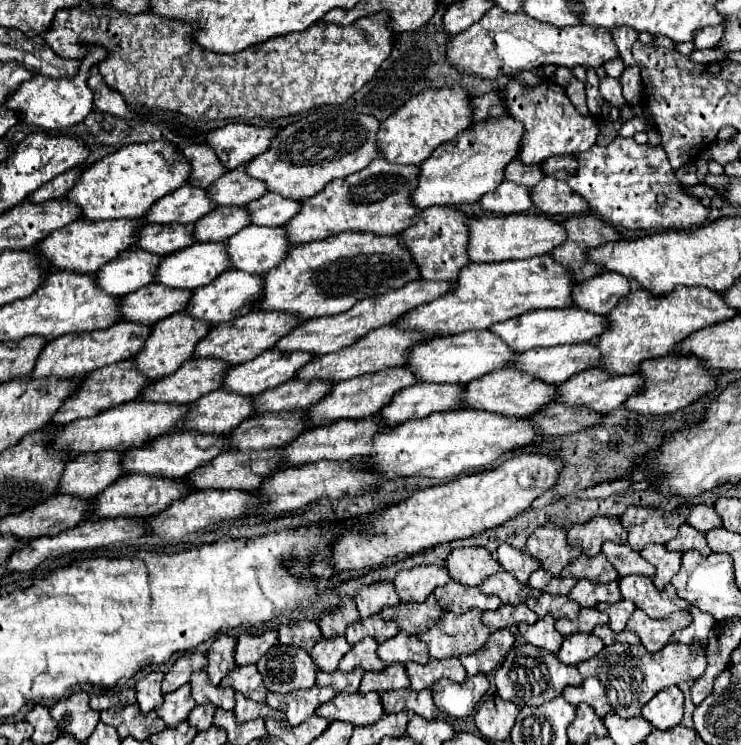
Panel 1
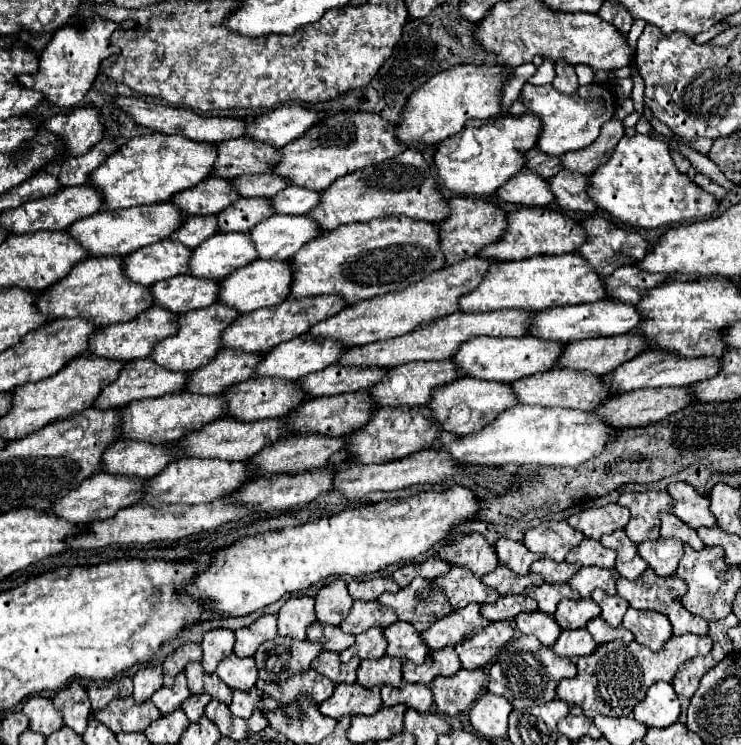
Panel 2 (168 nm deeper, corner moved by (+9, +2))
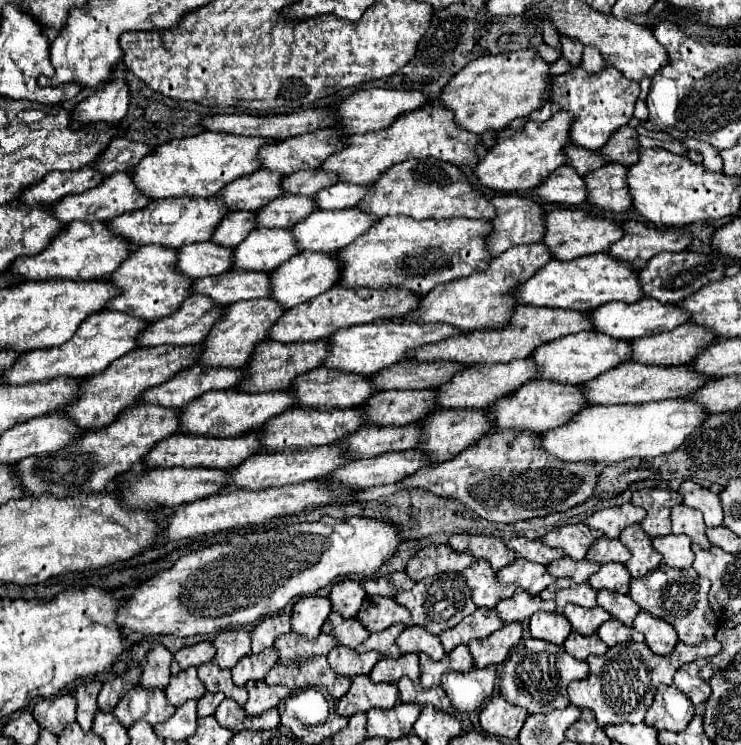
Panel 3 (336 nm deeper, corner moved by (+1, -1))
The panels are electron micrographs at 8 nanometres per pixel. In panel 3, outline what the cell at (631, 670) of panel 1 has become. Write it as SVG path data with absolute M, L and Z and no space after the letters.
M716 639L704 641L696 647L678 641L674 647L674 653L658 657L656 653L652 653L646 647L646 643L636 643L636 641L618 643L618 645L610 647L602 657L592 655L590 659L586 659L590 673L586 679L570 683L570 687L568 687L570 703L580 709L584 709L584 707L592 709L596 713L596 721L600 727L616 725L616 723L624 723L624 721L642 723L648 707L652 705L658 685L662 685L662 683L670 685L678 667L682 667L688 661L694 661L698 657L712 657L712 655L720 653L720 649L722 649L722 645Z

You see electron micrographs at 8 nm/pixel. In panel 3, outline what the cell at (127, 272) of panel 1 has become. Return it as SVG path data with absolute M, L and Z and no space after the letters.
M208 241L208 243L192 243L180 247L178 261L174 267L184 277L198 279L198 277L226 273L230 265L232 265L230 249Z

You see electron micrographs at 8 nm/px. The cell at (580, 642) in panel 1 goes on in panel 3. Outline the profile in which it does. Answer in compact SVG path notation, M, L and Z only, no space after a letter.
M572 631L570 637L564 643L564 649L578 661L584 661L590 655L604 655L608 651L608 647L600 641L598 633L592 633L588 637Z

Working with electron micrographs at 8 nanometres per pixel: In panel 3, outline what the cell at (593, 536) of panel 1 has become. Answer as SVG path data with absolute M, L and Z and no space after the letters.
M624 503L620 507L596 511L586 519L586 525L590 529L600 529L608 539L618 539L620 531L628 525L640 523L644 519L646 511L642 507L634 507L630 503Z

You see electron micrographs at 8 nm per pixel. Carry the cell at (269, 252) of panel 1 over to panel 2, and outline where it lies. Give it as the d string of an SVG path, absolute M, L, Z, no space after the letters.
M274 214L250 230L260 258L290 260L306 242L322 234L320 224L310 216Z

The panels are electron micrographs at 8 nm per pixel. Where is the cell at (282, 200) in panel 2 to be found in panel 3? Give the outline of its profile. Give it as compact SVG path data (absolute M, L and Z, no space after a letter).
M336 183L334 187L326 187L314 195L318 201L318 209L348 209L354 207L360 199L364 199L368 187L366 185L350 185L350 183Z

